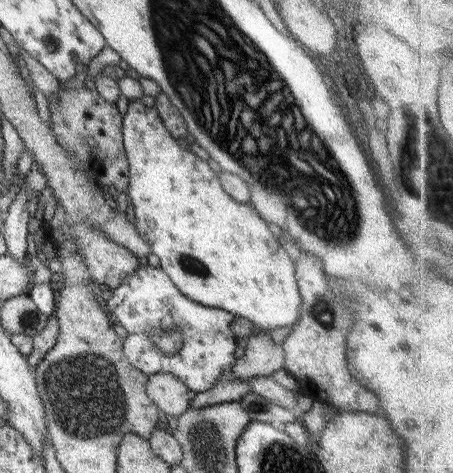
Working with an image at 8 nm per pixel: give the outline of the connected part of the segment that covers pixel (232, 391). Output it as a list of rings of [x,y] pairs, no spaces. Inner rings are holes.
[[[222,378],[211,390],[198,393],[192,399],[190,409],[224,404],[229,402],[240,402],[244,396],[250,393],[247,380],[230,380]]]

